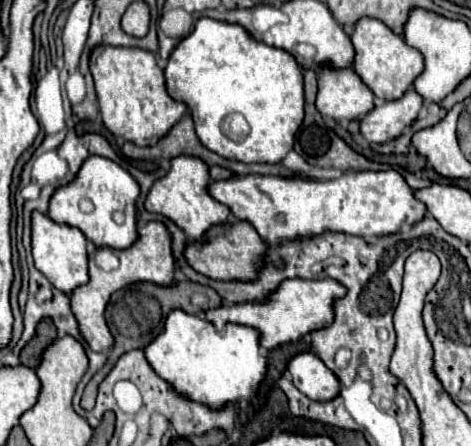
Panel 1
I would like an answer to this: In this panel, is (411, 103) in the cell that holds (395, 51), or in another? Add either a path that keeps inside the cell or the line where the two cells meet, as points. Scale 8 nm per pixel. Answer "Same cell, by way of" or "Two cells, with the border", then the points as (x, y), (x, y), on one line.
Two cells, with the border (384, 102), (400, 99), (410, 88), (413, 87)

